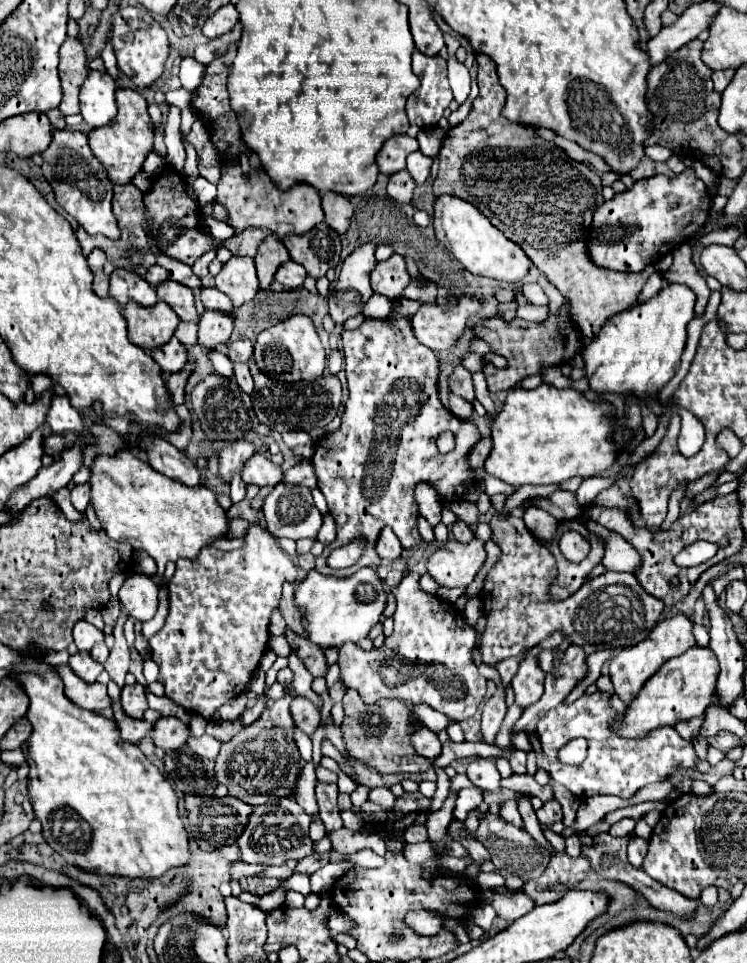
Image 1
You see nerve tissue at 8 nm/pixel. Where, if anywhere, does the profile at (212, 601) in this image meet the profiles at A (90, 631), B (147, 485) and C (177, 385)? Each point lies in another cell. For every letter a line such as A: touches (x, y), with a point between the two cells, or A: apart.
A: apart
B: touches (189, 558)
C: apart

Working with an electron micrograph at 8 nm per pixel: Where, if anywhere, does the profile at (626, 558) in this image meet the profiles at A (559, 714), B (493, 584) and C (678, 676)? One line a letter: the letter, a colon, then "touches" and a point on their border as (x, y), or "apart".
A: apart
B: touches (620, 571)
C: apart

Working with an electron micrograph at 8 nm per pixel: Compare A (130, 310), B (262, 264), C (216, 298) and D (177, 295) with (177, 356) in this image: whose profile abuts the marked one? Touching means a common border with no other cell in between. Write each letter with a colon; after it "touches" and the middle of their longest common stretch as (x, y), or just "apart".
A: touches (162, 345)
B: apart
C: apart
D: apart

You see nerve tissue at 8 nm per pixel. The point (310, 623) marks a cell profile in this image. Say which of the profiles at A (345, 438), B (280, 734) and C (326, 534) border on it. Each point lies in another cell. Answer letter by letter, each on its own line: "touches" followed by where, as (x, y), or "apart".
A: touches (354, 572)
B: apart
C: apart

